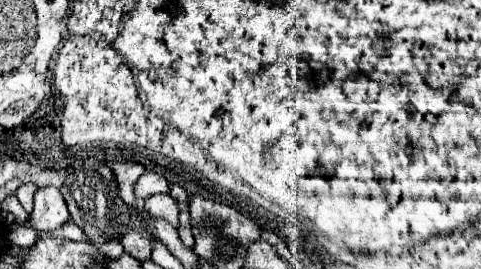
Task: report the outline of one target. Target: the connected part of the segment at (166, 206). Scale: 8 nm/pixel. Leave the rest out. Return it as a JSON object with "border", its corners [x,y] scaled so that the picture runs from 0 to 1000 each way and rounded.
{"border":[[[316,725],[299,747],[299,784],[316,814],[341,814],[362,851],[370,851],[370,755],[349,725]]]}

